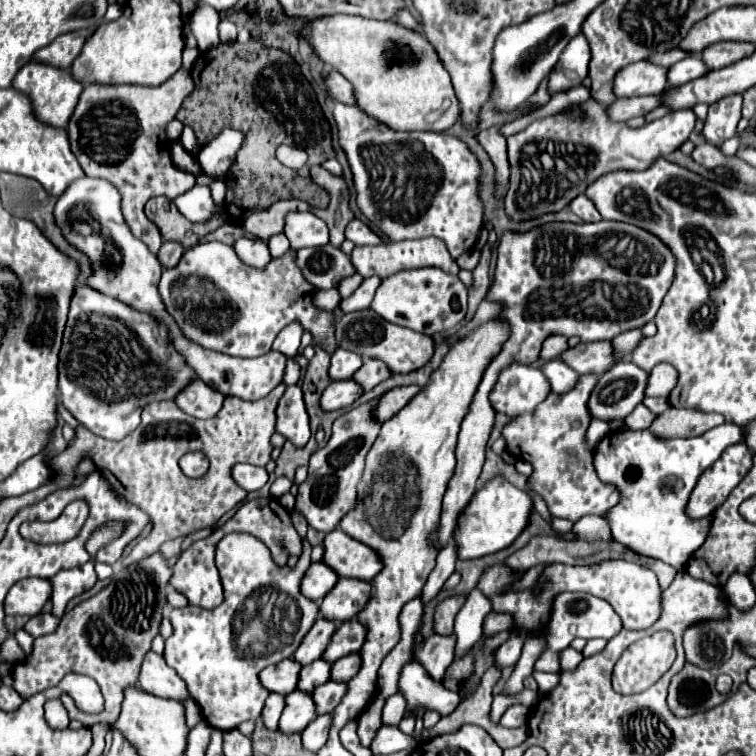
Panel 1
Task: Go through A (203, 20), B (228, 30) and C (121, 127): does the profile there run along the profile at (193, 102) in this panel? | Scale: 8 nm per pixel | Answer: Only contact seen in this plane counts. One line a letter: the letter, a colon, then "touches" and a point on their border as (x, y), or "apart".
A: touches (210, 48)
B: touches (228, 42)
C: touches (190, 94)

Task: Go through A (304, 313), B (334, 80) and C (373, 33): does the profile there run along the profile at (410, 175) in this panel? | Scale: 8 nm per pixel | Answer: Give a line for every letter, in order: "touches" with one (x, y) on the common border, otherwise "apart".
A: apart
B: touches (340, 100)
C: touches (394, 128)

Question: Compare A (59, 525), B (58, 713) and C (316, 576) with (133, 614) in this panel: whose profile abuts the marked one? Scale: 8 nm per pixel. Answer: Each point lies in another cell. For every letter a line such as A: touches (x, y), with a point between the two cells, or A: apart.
A: apart
B: touches (65, 709)
C: apart

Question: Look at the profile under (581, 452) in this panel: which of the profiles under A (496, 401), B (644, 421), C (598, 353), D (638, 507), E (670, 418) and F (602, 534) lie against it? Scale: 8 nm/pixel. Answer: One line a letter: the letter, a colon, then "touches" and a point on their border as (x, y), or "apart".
A: touches (533, 409)
B: apart
C: touches (590, 373)
D: touches (606, 483)
E: apart
F: touches (589, 514)

